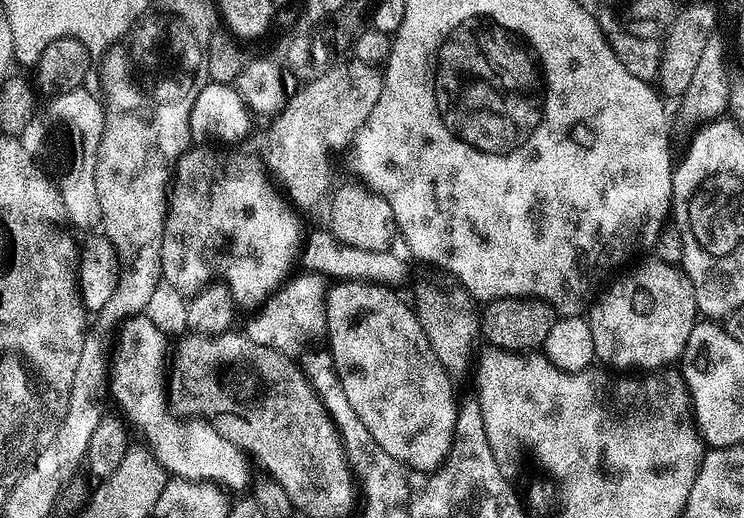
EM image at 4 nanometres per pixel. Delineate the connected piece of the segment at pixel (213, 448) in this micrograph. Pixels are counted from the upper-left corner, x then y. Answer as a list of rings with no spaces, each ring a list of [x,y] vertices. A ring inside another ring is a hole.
[[[144,314],[126,317],[118,332],[120,345],[110,356],[110,392],[112,390],[117,402],[124,407],[129,422],[144,432],[144,440],[156,463],[181,480],[207,482],[229,493],[242,491],[252,480],[253,468],[243,450],[234,446],[234,442],[226,442],[226,438],[204,420],[179,418],[170,413],[166,393],[166,352],[165,356],[163,352],[165,333]]]

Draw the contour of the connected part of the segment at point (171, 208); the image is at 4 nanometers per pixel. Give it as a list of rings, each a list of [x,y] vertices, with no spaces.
[[[192,146],[176,160],[170,179],[168,213],[162,230],[160,275],[171,291],[183,294],[195,294],[206,287],[213,277],[221,278],[231,289],[237,305],[256,306],[285,283],[284,271],[294,260],[302,232],[300,236],[297,209],[285,199],[281,189],[279,192],[268,181],[263,166],[254,157],[234,151],[238,150],[229,150],[224,146]]]

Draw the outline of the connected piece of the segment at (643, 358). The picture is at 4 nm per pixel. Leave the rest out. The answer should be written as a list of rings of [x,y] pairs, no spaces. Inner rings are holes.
[[[652,258],[649,259],[649,264],[637,263],[636,269],[633,272],[625,271],[624,277],[619,280],[619,278],[613,279],[611,283],[607,285],[606,290],[601,291],[597,295],[596,299],[592,301],[587,313],[586,319],[588,325],[590,326],[590,334],[594,337],[594,350],[596,351],[596,360],[599,363],[609,364],[604,365],[609,369],[612,368],[648,368],[644,370],[664,370],[672,364],[681,359],[684,355],[684,347],[686,342],[690,338],[690,330],[694,330],[694,326],[698,323],[698,313],[696,310],[696,299],[694,298],[694,286],[690,286],[690,278],[685,274],[683,267],[677,266],[675,264],[663,264],[661,260]]]

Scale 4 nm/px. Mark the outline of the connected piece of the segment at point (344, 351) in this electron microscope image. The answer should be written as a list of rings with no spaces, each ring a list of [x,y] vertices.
[[[342,280],[327,289],[324,298],[324,322],[327,351],[332,357],[336,377],[350,402],[350,410],[358,414],[362,426],[370,430],[370,438],[378,442],[390,458],[418,472],[433,472],[443,464],[456,435],[458,398],[452,394],[453,377],[435,357],[426,334],[419,325],[409,301],[403,300],[391,287],[367,280]]]

